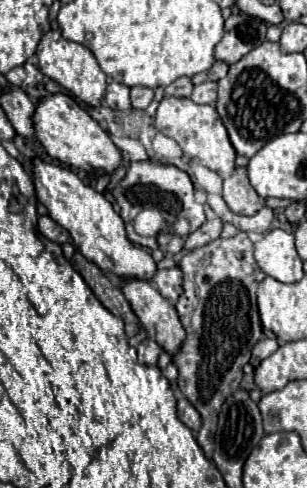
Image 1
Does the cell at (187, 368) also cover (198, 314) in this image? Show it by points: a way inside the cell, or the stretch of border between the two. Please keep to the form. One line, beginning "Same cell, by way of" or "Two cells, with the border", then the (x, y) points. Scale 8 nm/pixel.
Same cell, by way of (194, 343)

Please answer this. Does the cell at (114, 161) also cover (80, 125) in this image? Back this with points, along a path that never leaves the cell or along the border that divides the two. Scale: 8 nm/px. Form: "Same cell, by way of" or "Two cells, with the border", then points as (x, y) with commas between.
Same cell, by way of (92, 143)

